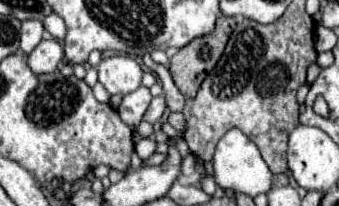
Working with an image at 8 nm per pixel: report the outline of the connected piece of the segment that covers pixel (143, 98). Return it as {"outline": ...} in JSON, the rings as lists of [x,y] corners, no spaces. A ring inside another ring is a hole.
{"outline":[[[139,86],[135,92],[123,96],[123,102],[119,106],[119,116],[123,122],[127,122],[131,128],[137,128],[149,102],[151,102],[151,92],[145,86]]]}

